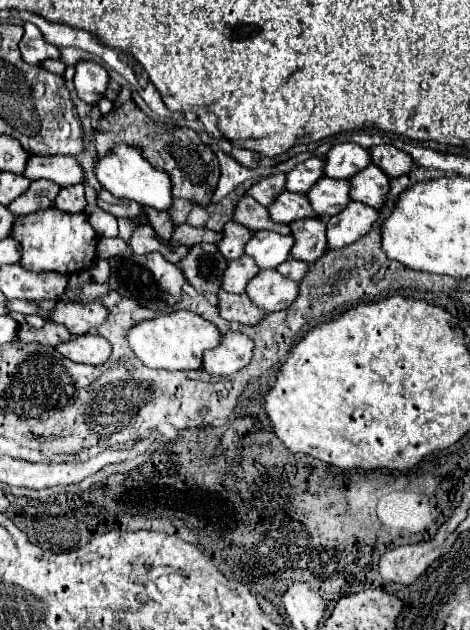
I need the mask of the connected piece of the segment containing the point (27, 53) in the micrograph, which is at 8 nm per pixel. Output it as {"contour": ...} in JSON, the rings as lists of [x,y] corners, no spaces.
{"contour":[[[32,23],[24,25],[24,37],[20,41],[20,51],[22,51],[22,59],[30,65],[42,65],[42,61],[46,59],[60,59],[58,47],[46,43],[40,29]]]}

